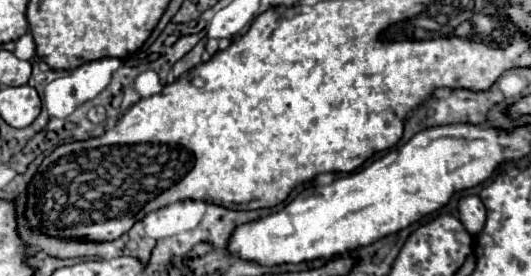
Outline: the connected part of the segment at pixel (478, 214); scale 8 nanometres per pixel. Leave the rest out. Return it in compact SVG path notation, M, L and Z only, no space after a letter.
M467 195L459 199L459 219L463 221L465 229L475 235L479 233L479 229L483 229L483 221L485 221L485 205L481 203L481 199L477 195Z

